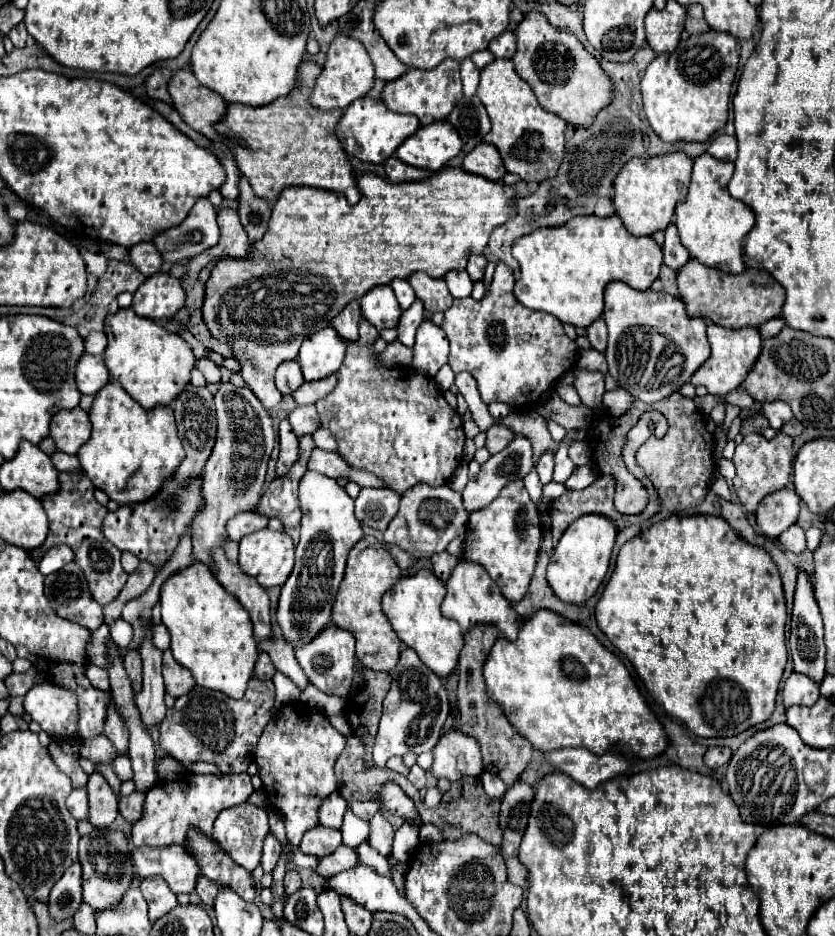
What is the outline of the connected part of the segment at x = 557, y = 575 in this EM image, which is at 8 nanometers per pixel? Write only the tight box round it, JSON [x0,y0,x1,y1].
[547,513,615,605]

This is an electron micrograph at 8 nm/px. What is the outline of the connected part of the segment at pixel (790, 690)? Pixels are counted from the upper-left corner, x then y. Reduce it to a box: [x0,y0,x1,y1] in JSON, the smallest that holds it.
[783,673,819,705]

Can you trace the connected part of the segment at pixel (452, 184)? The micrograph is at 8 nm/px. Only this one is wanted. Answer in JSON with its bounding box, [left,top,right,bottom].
[203,167,515,411]

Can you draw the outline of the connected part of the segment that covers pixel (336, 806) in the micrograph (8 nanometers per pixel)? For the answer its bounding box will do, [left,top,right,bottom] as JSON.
[319,791,347,829]

